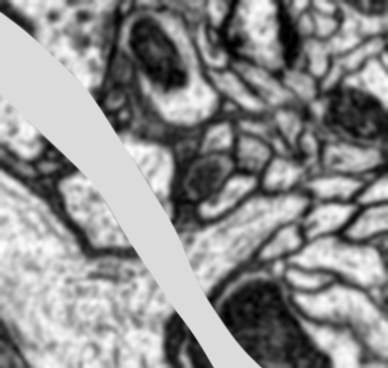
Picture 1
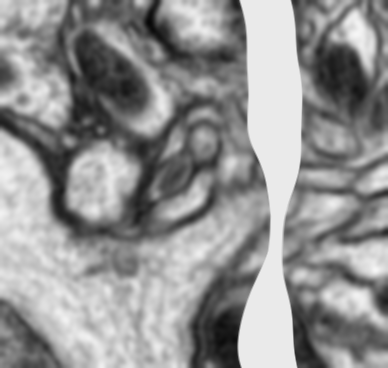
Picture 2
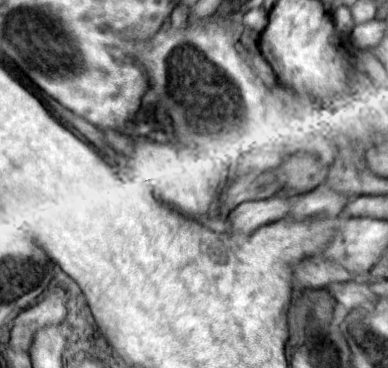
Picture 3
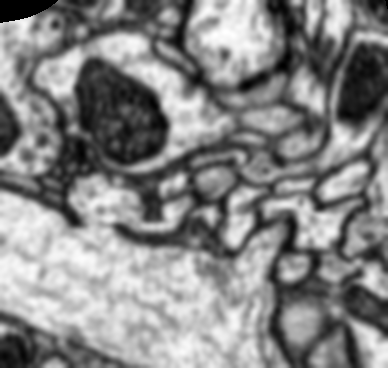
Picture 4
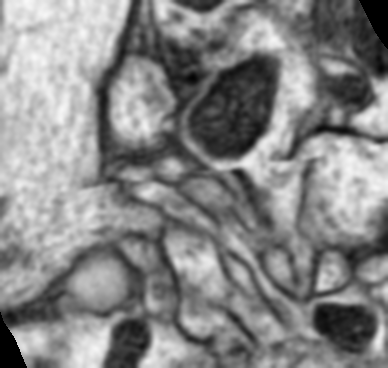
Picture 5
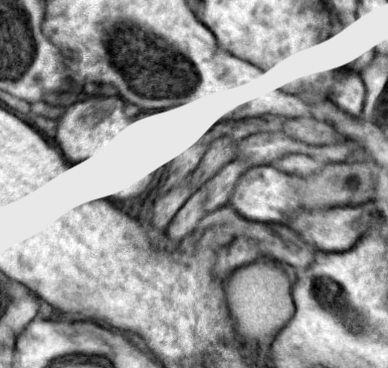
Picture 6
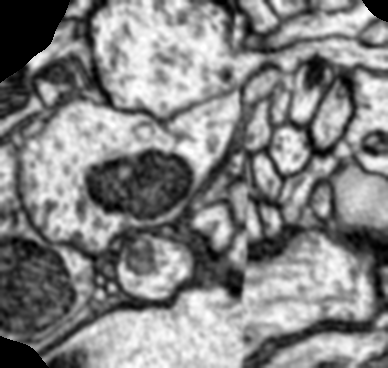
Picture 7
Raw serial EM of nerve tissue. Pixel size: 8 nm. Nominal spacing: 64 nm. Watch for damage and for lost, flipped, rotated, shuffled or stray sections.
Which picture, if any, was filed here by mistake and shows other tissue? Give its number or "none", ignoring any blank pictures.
none

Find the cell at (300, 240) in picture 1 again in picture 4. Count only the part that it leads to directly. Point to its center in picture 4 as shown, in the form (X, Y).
(293, 267)

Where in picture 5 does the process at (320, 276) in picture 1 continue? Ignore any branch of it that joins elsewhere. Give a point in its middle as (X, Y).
(160, 298)

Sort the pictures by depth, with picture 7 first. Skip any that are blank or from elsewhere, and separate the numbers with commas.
7, 6, 5, 4, 3, 2, 1

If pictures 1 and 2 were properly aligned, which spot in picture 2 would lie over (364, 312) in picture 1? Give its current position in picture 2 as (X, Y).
(360, 306)

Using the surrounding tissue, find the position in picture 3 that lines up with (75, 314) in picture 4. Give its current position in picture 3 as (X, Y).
(87, 257)

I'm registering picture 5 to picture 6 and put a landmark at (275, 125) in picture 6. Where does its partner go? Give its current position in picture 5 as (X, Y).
(258, 234)

